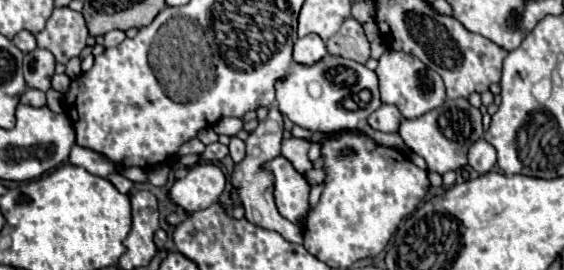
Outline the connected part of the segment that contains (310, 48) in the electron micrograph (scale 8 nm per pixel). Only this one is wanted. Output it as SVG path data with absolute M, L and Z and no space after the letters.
M308 34L294 44L294 62L296 64L316 64L326 56L326 46L316 34Z

